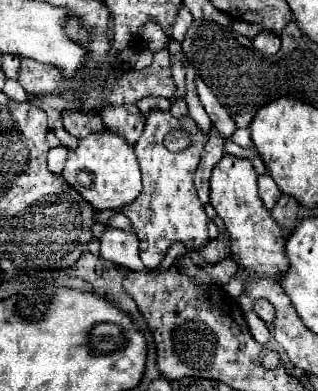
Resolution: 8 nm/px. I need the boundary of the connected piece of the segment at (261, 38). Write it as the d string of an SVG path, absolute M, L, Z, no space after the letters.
M263 32L263 34L259 34L259 36L253 38L253 44L255 44L255 48L257 48L259 52L263 52L263 54L275 54L275 52L279 50L279 46L281 46L281 40L279 40L277 34Z

